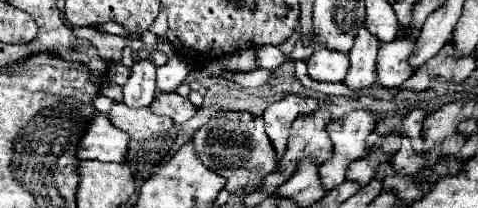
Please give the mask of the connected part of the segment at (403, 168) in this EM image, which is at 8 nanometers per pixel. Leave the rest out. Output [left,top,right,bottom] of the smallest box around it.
[391,137,431,175]

